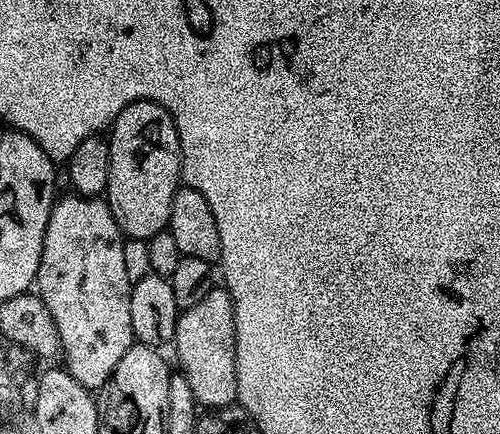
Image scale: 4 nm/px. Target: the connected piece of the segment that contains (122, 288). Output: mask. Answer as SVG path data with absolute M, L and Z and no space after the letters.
M69 192L66 198L61 196L54 201L53 211L47 220L47 232L43 236L43 256L39 260L35 293L47 312L51 312L51 320L55 320L61 341L60 353L63 358L65 354L64 369L91 392L104 387L106 380L115 372L115 364L123 360L123 352L135 345L131 326L134 283L129 282L123 261L125 241L108 201L100 197L86 198L76 192Z

